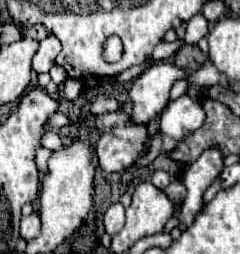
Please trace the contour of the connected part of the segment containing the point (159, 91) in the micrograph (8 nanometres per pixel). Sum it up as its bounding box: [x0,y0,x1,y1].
[129,61,187,123]

